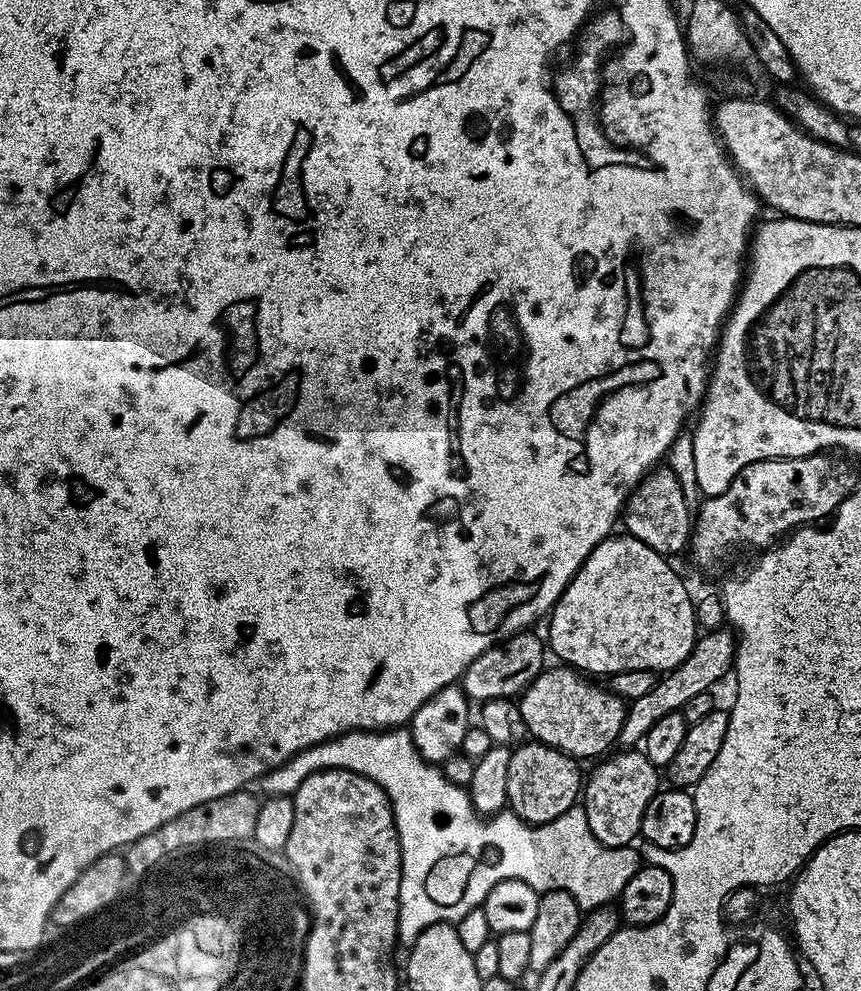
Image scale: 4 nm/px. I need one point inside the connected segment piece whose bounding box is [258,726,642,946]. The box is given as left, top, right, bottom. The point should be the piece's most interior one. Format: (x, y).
(452, 857)

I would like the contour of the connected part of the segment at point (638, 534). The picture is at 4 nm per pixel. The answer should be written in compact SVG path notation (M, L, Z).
M657 466L636 485L628 496L622 513L622 528L629 536L646 542L655 552L675 558L680 551L689 547L694 527L693 509L688 509L688 496L684 484L676 477L672 468Z

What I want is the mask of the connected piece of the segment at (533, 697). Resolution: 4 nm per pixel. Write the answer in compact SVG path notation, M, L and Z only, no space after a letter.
M545 667L518 697L522 722L526 722L528 736L546 746L554 746L573 758L603 757L609 751L607 748L620 739L626 711L625 701L611 687L604 685L603 688L600 685L603 683L581 674L577 669L556 667L560 668Z

